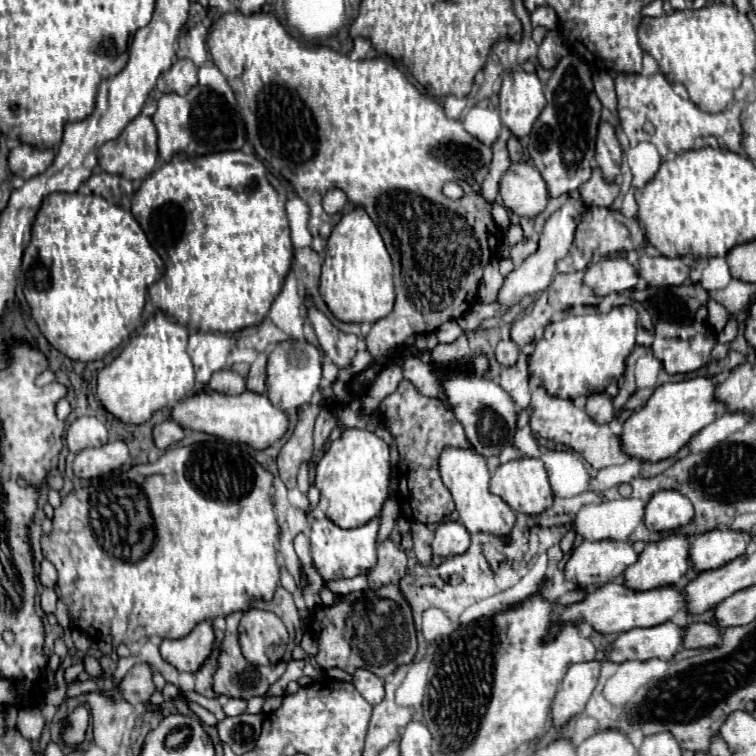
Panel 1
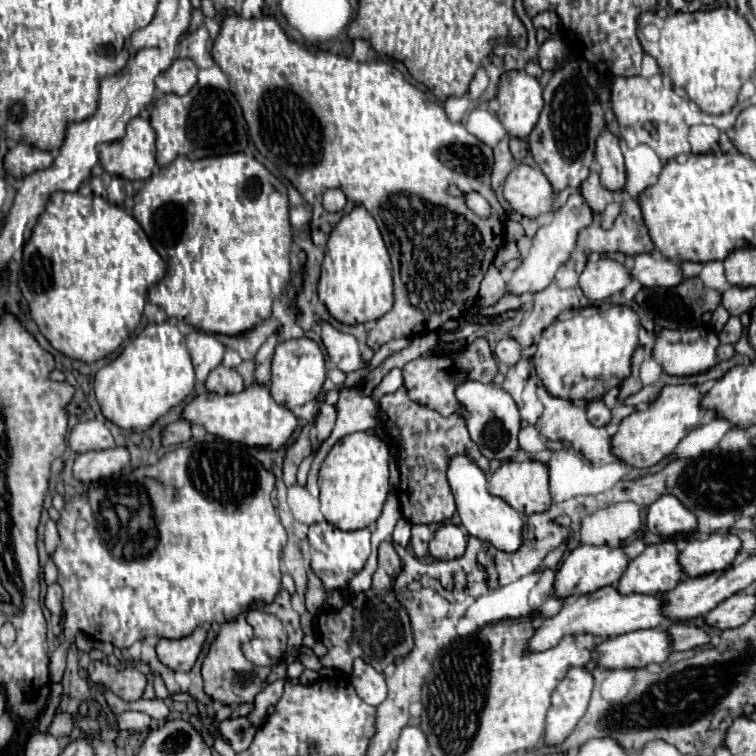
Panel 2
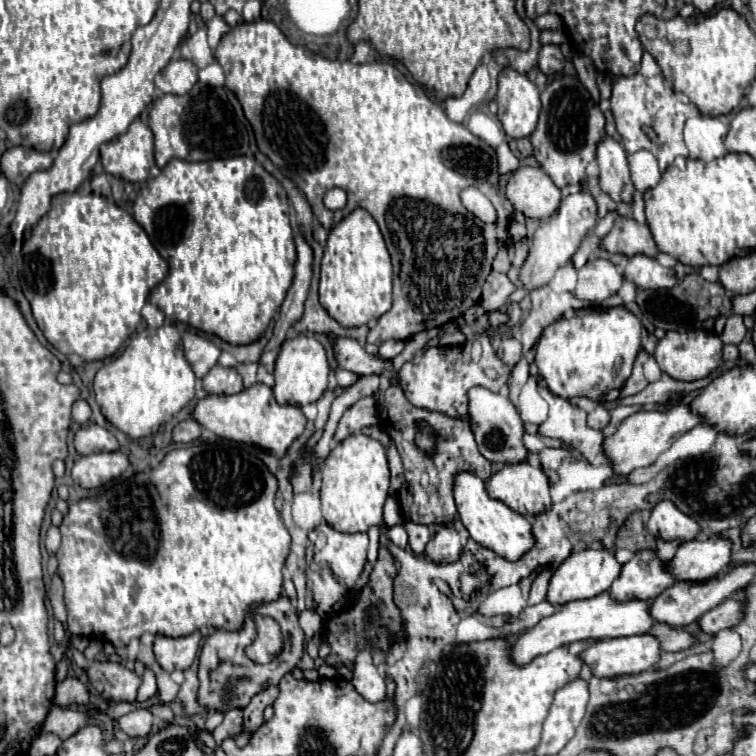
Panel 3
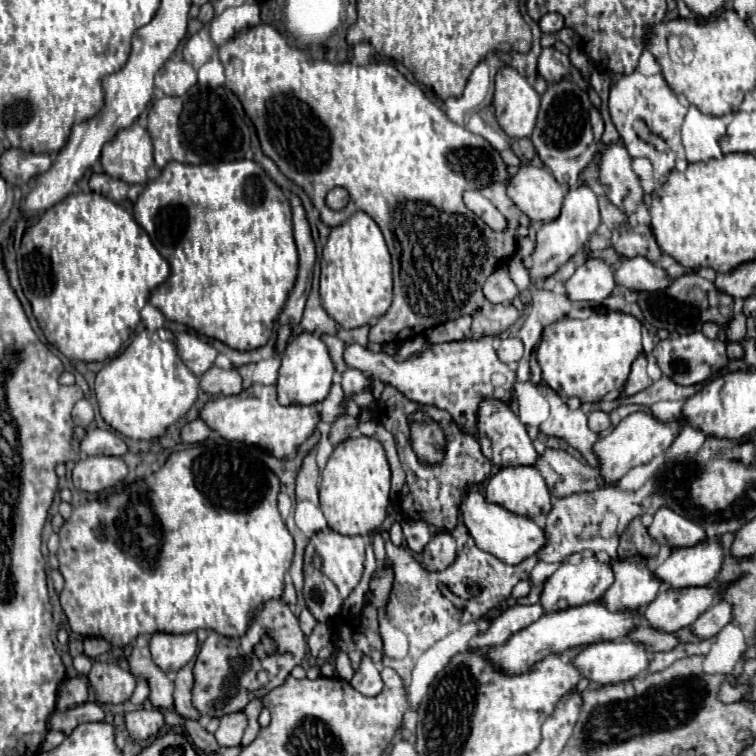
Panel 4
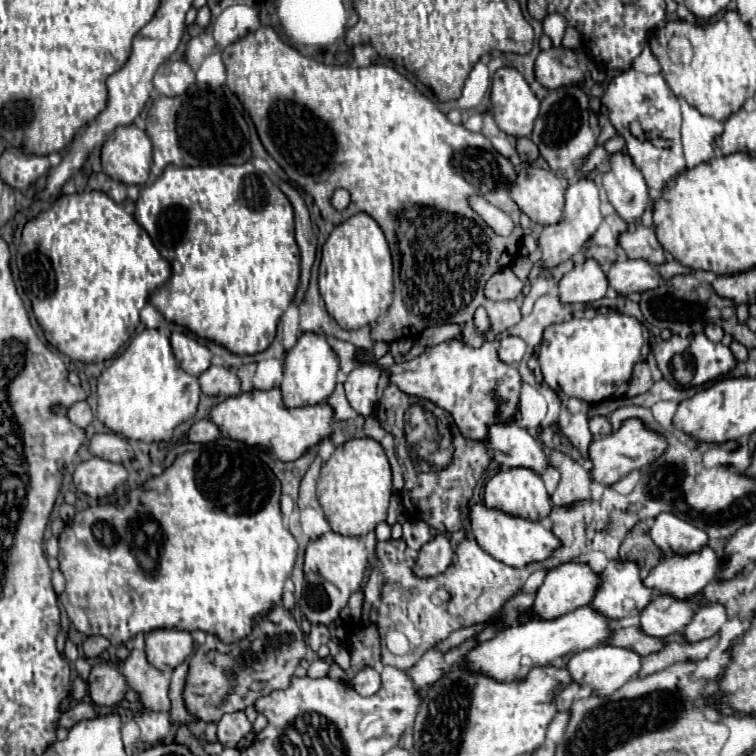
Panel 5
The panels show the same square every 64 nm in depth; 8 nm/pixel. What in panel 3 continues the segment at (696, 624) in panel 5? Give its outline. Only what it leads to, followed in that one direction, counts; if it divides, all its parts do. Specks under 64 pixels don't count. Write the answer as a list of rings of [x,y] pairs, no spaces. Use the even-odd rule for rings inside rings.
[[[728,598],[728,600],[722,600],[710,612],[706,612],[704,616],[700,616],[698,626],[702,628],[702,632],[714,636],[724,628],[736,626],[742,620],[742,616],[744,616],[744,602],[738,598]]]

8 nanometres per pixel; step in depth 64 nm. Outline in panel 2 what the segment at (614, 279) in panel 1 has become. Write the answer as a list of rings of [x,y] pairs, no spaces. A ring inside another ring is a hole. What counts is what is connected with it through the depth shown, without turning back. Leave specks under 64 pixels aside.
[[[600,258],[598,262],[586,262],[586,268],[578,278],[578,288],[590,302],[602,302],[612,294],[622,292],[630,280],[630,272],[624,264]]]

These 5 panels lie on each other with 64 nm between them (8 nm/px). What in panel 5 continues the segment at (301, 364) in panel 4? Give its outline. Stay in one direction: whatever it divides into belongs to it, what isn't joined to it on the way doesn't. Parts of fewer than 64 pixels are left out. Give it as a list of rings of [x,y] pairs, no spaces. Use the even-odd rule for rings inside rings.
[[[304,332],[296,346],[288,350],[286,354],[286,364],[284,364],[284,380],[282,380],[282,398],[288,408],[300,408],[300,406],[310,406],[310,404],[322,404],[328,400],[328,396],[336,388],[336,374],[338,374],[338,356],[336,352],[328,346],[326,336],[314,334],[314,332]]]

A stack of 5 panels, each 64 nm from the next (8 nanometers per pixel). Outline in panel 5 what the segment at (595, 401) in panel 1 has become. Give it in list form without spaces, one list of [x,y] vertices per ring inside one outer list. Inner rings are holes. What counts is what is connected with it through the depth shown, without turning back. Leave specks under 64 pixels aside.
[[[592,416],[590,418],[590,432],[594,436],[606,436],[612,432],[612,426],[610,426],[606,416]]]

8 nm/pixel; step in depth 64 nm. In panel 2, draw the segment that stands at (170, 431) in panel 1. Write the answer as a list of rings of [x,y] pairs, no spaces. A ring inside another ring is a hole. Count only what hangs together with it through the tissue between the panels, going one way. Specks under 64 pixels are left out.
[[[178,420],[170,426],[166,426],[164,436],[162,436],[162,444],[164,446],[174,446],[174,444],[182,444],[186,440],[190,440],[192,436],[192,424],[188,420]]]

